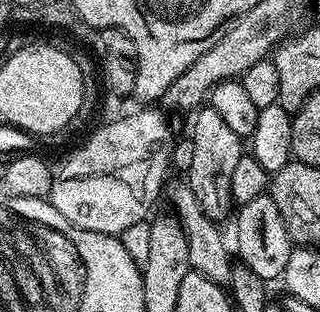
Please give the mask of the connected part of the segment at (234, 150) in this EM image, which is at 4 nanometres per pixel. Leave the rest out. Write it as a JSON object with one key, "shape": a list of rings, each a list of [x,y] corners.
{"shape":[[[203,107],[194,114],[195,122],[191,125],[189,136],[193,143],[193,167],[189,167],[186,176],[193,195],[197,195],[197,203],[201,203],[201,211],[209,215],[209,219],[216,223],[230,218],[233,213],[231,188],[229,179],[237,164],[237,159],[245,156],[244,142],[237,134],[222,121],[221,115],[209,107]]]}

